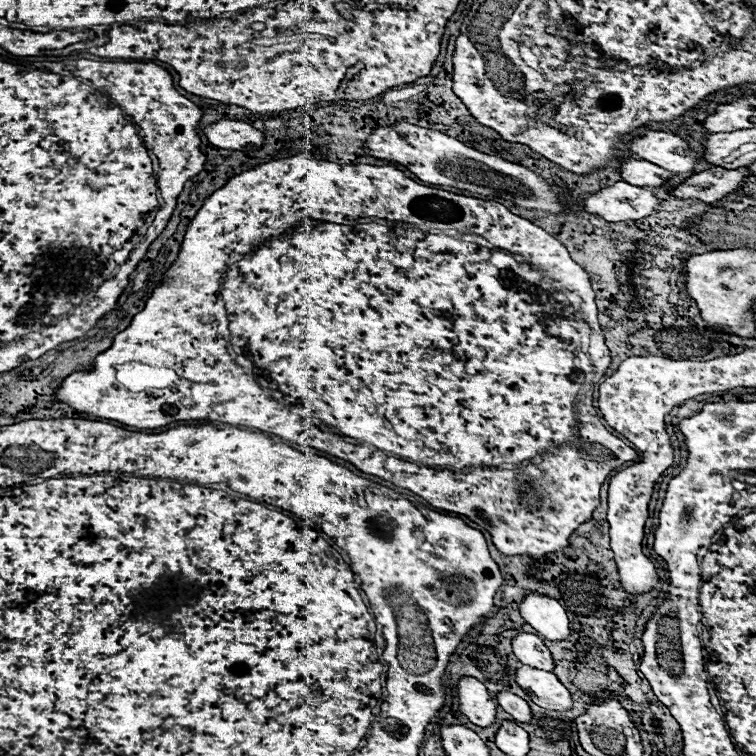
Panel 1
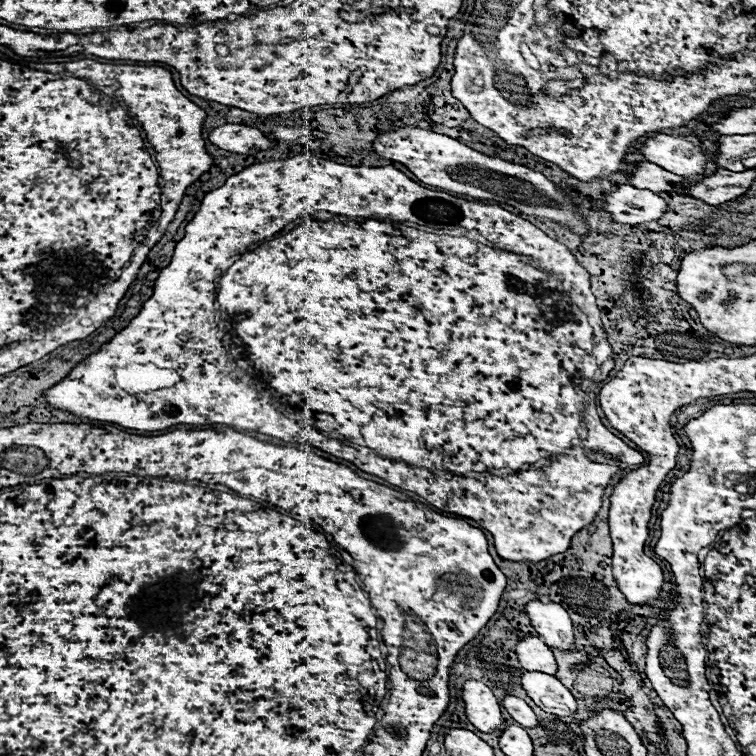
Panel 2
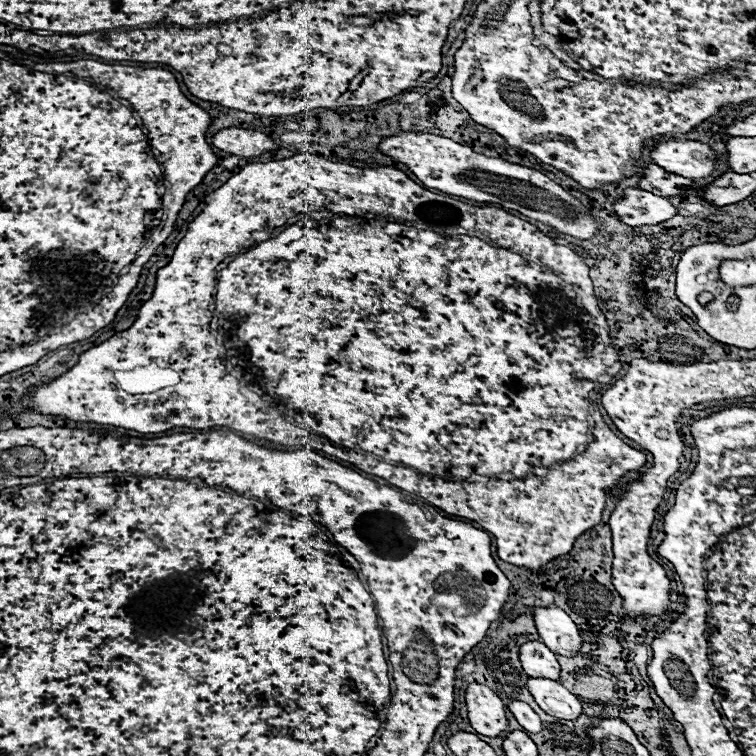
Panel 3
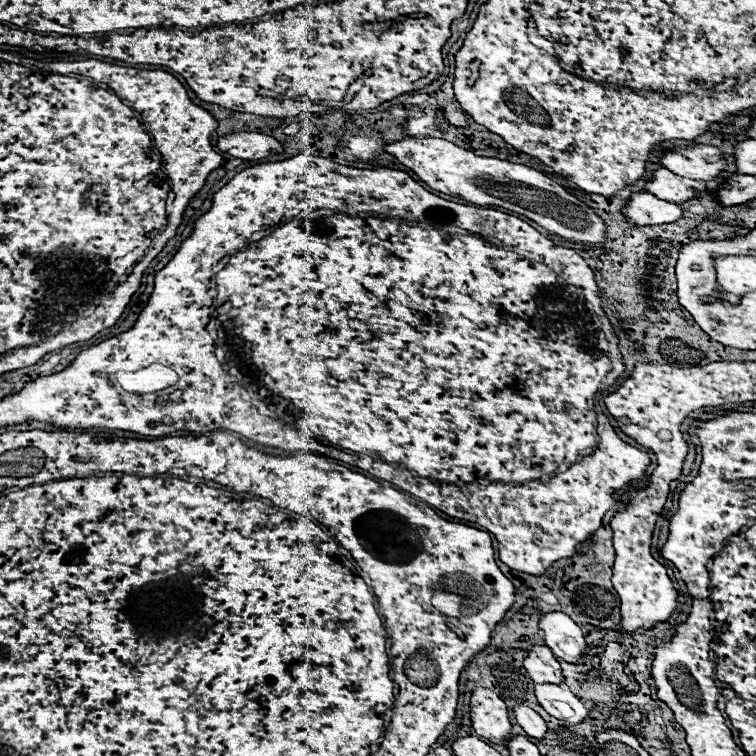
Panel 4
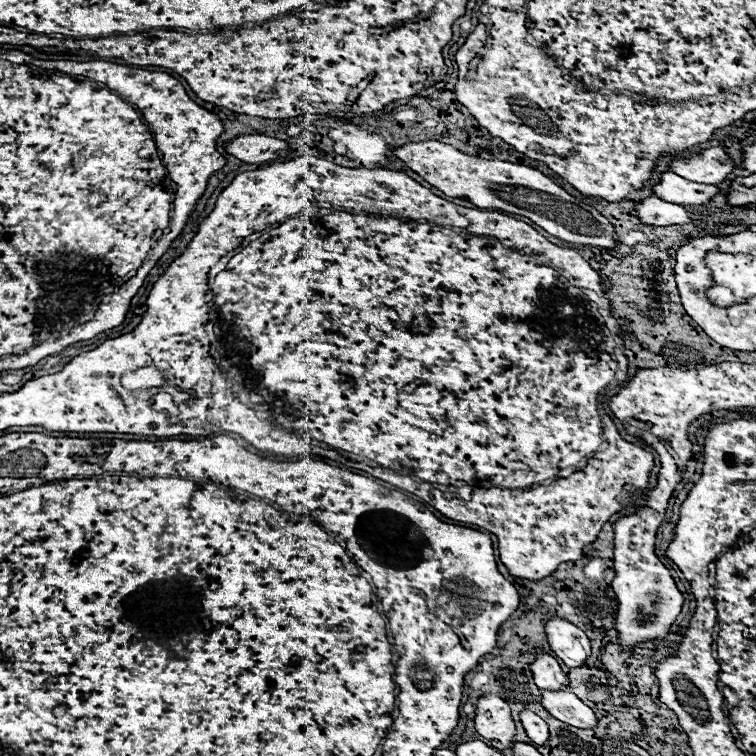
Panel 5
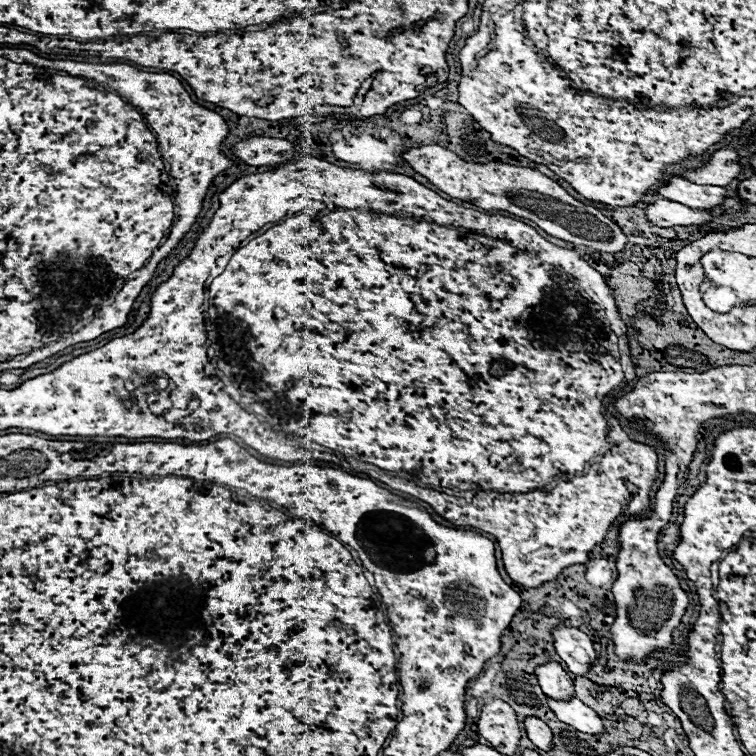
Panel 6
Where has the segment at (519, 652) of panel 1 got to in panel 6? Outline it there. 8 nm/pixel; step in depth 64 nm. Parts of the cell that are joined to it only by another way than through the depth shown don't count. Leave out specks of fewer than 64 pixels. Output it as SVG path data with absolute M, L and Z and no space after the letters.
M558 662L540 664L536 668L536 676L538 676L538 684L546 696L556 698L556 700L568 700L570 696L574 696L572 678L562 670L562 666Z

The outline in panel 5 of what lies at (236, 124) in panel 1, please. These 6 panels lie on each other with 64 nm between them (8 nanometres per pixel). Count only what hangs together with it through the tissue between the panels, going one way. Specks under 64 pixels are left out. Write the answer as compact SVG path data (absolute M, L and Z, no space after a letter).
M244 134L224 144L226 152L248 164L262 164L268 160L282 160L288 156L288 144L264 134Z

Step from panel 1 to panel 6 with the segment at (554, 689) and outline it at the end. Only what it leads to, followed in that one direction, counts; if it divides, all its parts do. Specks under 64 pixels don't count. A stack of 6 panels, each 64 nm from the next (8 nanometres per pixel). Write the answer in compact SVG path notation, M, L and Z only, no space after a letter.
M572 696L572 700L564 700L564 702L548 698L548 706L552 708L552 712L556 714L556 718L560 722L566 722L566 724L574 726L580 732L586 732L586 734L604 732L600 716L574 696Z

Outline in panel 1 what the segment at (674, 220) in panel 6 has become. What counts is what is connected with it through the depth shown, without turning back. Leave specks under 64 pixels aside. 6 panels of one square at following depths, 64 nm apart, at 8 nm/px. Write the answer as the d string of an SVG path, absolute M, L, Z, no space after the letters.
M620 180L608 188L600 188L600 192L584 194L582 204L586 212L608 222L628 222L652 216L660 202L652 192Z

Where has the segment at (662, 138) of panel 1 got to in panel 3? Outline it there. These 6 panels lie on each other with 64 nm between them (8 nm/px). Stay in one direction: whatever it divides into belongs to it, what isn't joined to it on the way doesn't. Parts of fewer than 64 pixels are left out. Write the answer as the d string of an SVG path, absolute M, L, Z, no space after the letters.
M660 140L652 146L650 158L664 170L684 178L706 178L716 164L712 148L694 140Z

